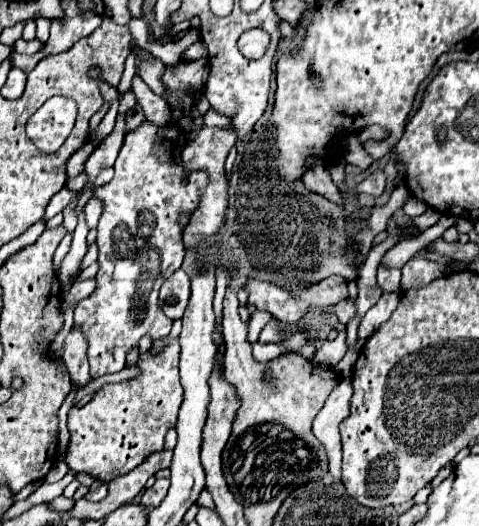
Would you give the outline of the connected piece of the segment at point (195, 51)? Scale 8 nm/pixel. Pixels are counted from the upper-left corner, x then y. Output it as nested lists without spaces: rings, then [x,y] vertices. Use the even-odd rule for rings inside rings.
[[[196,41],[196,43],[192,43],[192,45],[182,53],[182,59],[184,59],[184,61],[206,59],[206,57],[208,57],[208,49],[206,49],[206,43],[204,43],[204,41]]]

